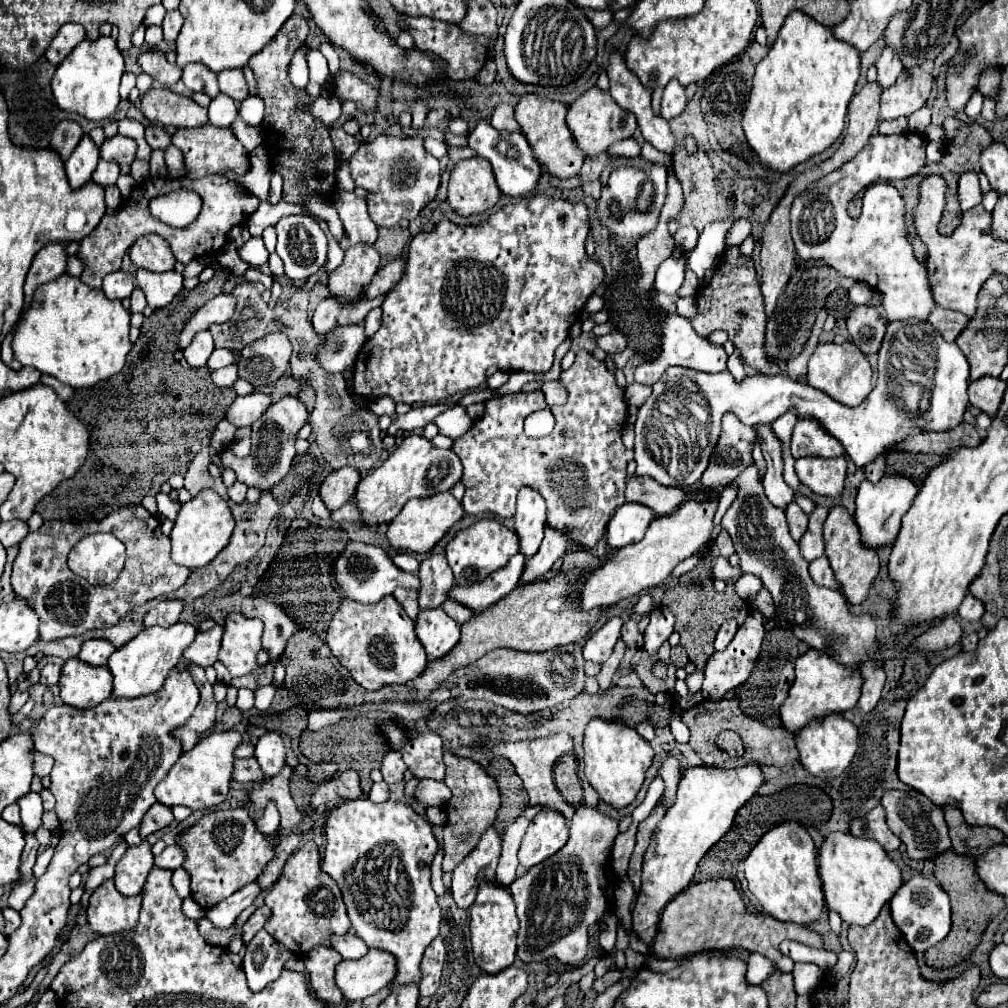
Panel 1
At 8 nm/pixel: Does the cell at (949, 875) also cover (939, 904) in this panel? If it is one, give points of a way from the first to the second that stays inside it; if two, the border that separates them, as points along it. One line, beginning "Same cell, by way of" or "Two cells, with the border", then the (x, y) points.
Two cells, with the border (924, 953), (933, 945), (940, 943), (949, 934), (952, 925), (949, 896), (932, 877)

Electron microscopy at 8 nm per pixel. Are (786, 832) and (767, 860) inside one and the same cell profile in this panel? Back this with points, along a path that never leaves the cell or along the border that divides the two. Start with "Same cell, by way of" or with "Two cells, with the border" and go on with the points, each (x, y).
Same cell, by way of (769, 844)

